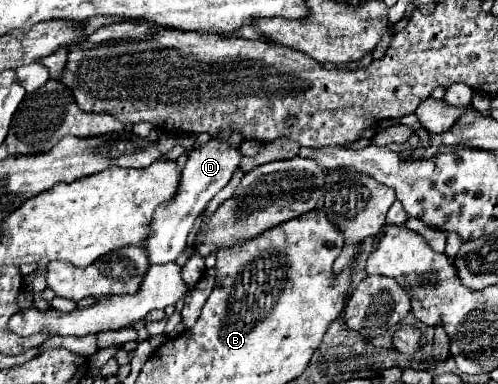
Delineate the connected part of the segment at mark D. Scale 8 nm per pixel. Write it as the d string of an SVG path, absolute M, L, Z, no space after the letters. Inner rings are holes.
M211 139L205 145L195 145L193 151L189 153L189 161L183 167L183 175L181 175L181 187L175 195L173 201L165 203L163 207L157 209L153 223L149 225L149 239L145 241L145 249L149 253L149 263L169 263L175 261L177 255L185 249L187 243L187 235L195 223L195 219L199 217L199 213L207 207L207 203L215 197L217 191L221 191L231 175L239 169L241 165L241 153L239 149L235 149L229 139Z

